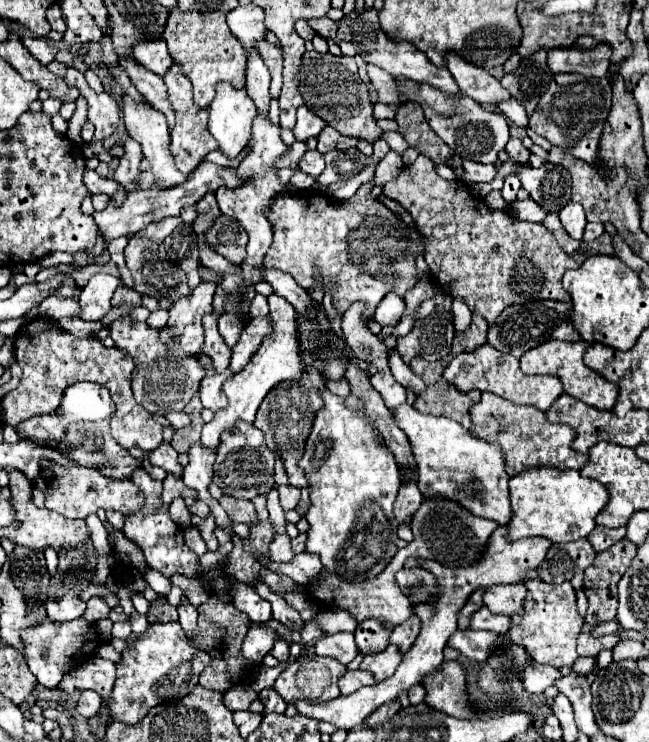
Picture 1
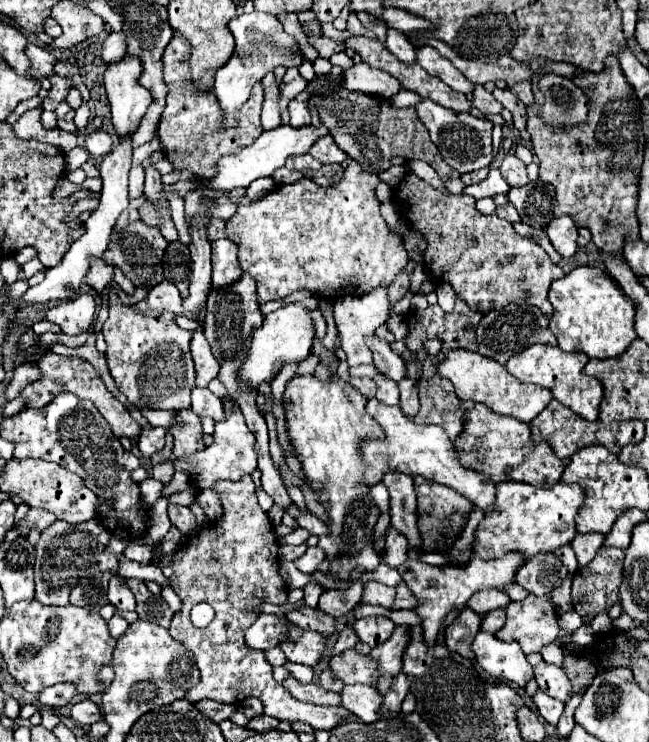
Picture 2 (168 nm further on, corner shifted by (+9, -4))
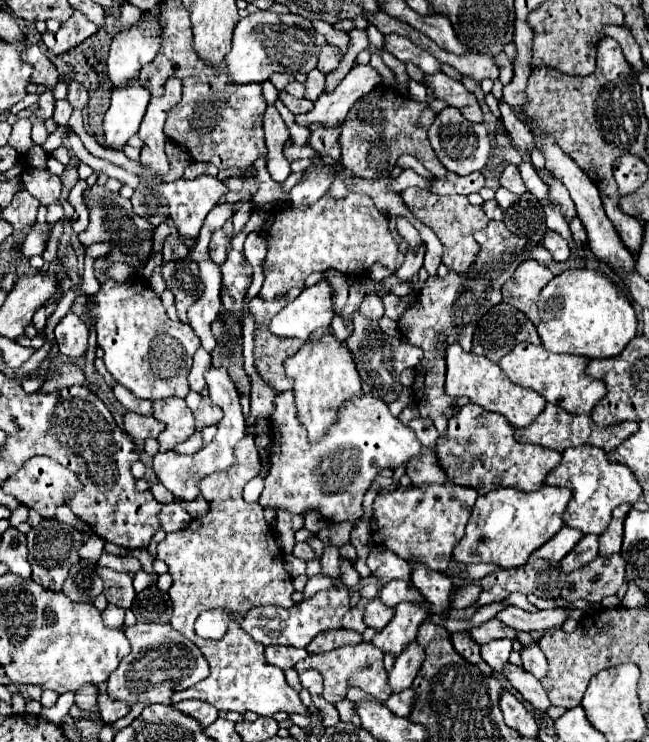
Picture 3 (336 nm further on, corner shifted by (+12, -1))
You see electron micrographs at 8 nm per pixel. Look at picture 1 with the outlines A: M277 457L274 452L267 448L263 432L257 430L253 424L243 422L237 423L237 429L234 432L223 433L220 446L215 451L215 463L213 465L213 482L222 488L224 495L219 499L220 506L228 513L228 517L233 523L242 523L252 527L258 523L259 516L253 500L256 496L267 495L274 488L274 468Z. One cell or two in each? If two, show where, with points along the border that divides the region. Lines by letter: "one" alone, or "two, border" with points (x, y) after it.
A: two, border (224, 495), (250, 499), (252, 501)

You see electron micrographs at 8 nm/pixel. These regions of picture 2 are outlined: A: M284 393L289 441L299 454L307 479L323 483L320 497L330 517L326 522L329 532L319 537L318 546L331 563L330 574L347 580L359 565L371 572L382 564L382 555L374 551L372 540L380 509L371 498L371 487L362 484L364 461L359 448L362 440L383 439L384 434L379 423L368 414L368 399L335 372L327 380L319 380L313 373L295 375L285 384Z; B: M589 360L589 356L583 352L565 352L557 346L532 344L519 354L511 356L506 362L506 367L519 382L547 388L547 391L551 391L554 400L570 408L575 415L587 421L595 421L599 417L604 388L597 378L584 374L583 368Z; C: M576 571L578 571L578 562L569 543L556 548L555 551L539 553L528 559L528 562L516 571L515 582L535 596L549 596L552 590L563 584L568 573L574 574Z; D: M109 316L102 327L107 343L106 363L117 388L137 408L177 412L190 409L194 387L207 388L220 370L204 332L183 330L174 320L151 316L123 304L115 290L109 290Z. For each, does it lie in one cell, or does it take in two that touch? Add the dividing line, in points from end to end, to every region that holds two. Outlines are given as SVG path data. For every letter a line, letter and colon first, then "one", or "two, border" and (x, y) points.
A: one
B: one
C: two, border (551, 552), (559, 558), (568, 572)
D: two, border (193, 331), (189, 347), (195, 373), (195, 386)

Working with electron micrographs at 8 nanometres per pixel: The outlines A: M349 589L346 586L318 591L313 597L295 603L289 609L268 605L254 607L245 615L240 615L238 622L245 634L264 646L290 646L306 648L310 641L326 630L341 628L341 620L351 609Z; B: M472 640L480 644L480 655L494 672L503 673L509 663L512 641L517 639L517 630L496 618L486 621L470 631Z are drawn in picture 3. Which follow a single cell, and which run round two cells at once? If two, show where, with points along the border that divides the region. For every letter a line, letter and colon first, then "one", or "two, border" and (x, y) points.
A: one
B: two, border (512, 640), (507, 637), (495, 638), (488, 640), (481, 646)

